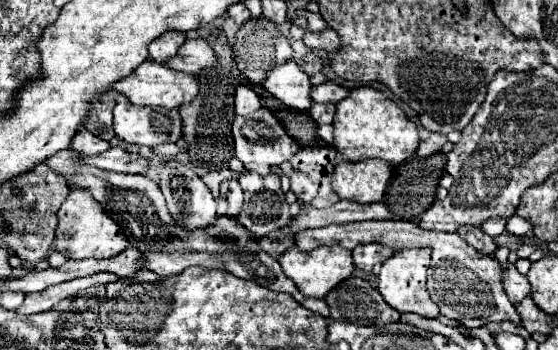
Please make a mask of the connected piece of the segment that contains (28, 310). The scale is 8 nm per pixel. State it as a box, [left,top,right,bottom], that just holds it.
[16,273,120,315]

